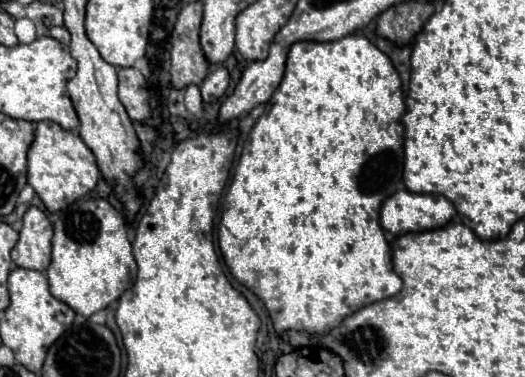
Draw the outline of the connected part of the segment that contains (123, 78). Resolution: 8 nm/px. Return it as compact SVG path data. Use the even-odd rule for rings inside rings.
M136 68L118 70L118 98L124 104L130 120L144 122L150 118L150 92L146 88L146 78Z

